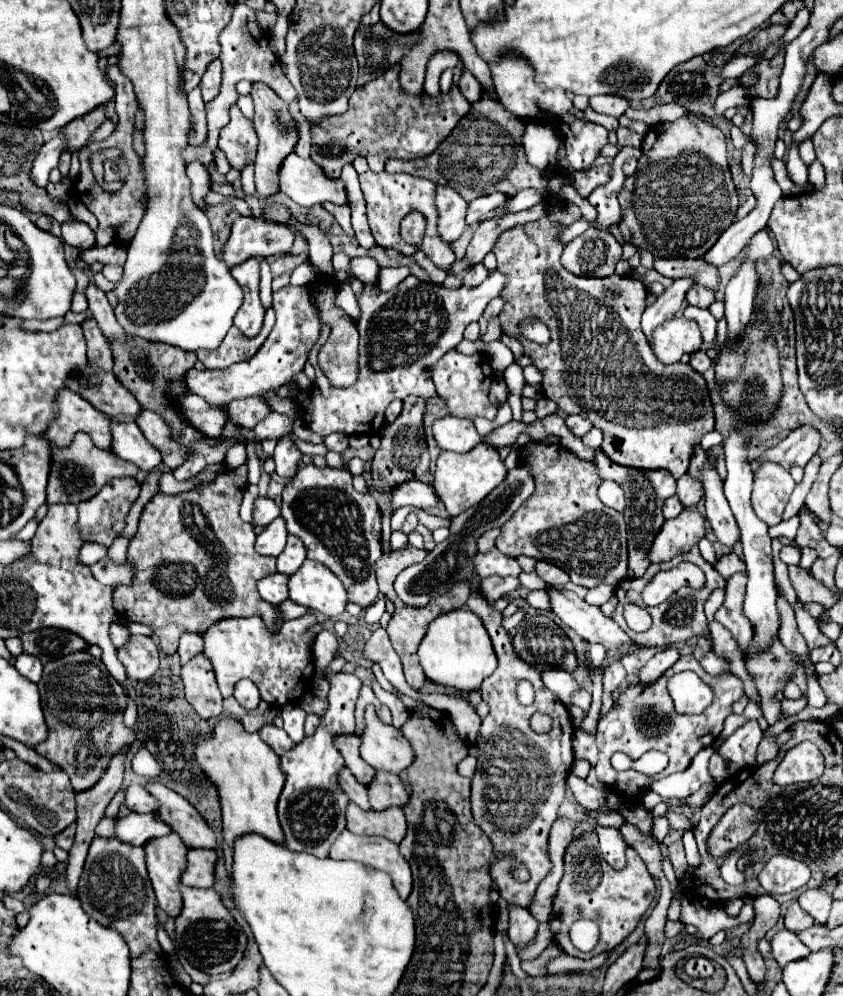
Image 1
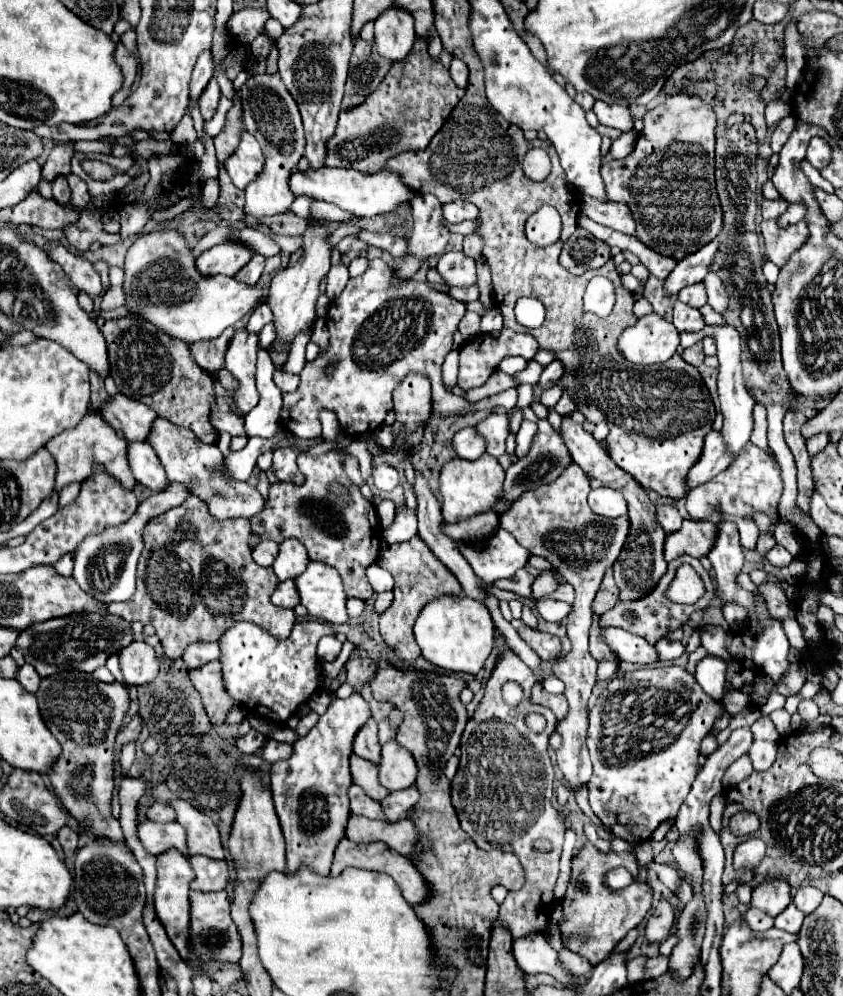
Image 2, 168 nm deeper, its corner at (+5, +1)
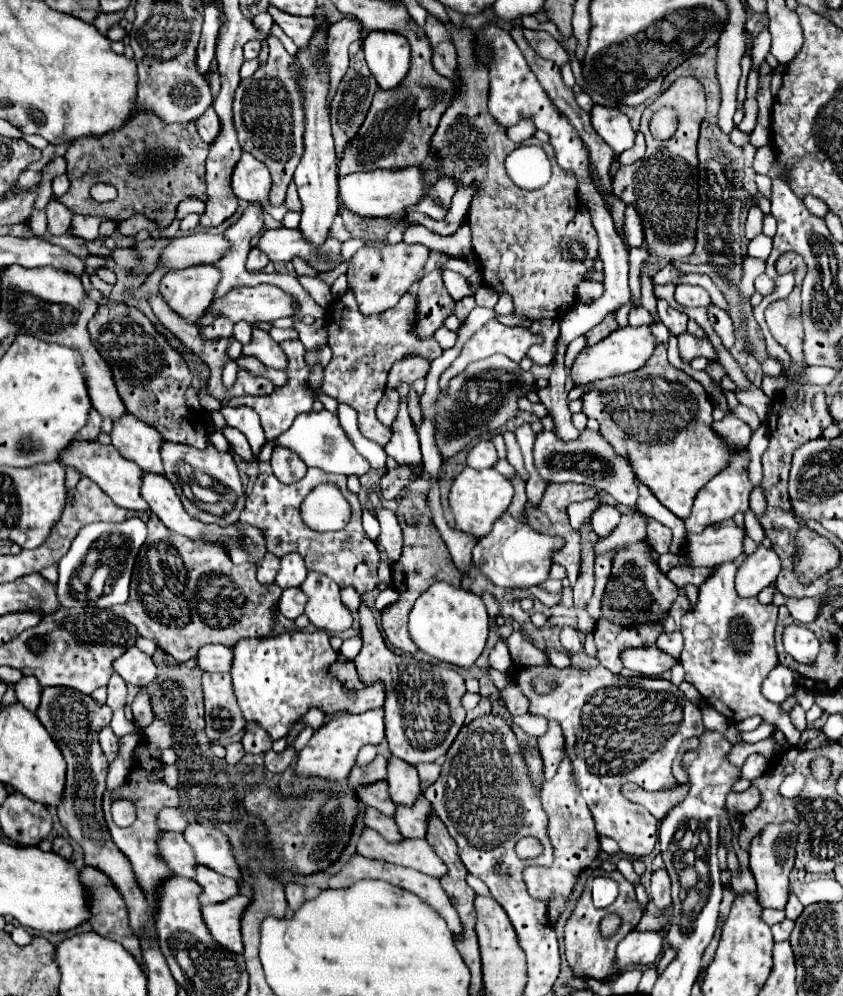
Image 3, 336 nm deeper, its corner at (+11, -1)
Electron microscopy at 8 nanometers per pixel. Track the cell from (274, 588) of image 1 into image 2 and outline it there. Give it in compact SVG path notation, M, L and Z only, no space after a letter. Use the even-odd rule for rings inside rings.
M286 580L286 582L280 582L276 592L272 594L272 600L276 606L282 606L282 608L294 608L300 604L300 596L298 596L298 590L296 590L296 584L294 580Z

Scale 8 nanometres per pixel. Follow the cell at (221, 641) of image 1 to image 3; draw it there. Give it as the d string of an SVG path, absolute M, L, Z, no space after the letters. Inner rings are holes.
M294 630L294 632L284 632L280 636L268 636L268 638L244 638L232 646L232 652L234 652L232 684L234 684L234 694L238 698L238 706L248 722L258 722L274 740L286 736L288 726L296 722L300 714L304 714L312 706L318 706L328 714L338 710L348 710L358 714L370 708L382 708L384 704L384 686L382 684L364 686L358 680L354 662L346 660L340 652L332 650L330 636L324 630L314 630L314 632ZM346 688L356 688L356 700L348 700L344 696Z

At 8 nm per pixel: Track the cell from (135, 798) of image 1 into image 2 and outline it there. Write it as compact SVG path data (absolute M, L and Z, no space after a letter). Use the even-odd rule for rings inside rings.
M156 802L154 806L150 806L146 810L146 816L154 822L174 822L176 820L176 812L170 804L162 804L162 802Z

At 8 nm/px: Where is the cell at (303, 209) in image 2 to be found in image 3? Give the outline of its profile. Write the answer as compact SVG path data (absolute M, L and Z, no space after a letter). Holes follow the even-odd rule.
M242 152L240 162L234 166L232 172L232 190L238 198L248 200L248 202L260 202L264 204L266 212L272 214L272 218L282 220L284 214L288 212L285 203L272 208L268 204L268 192L270 192L270 172L266 164L256 160L250 152Z

